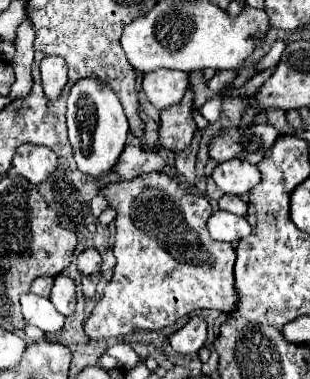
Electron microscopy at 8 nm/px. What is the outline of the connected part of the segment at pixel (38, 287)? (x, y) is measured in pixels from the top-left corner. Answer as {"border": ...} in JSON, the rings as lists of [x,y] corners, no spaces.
{"border":[[[37,277],[31,285],[31,293],[37,293],[41,297],[49,297],[53,287],[53,277]]]}

